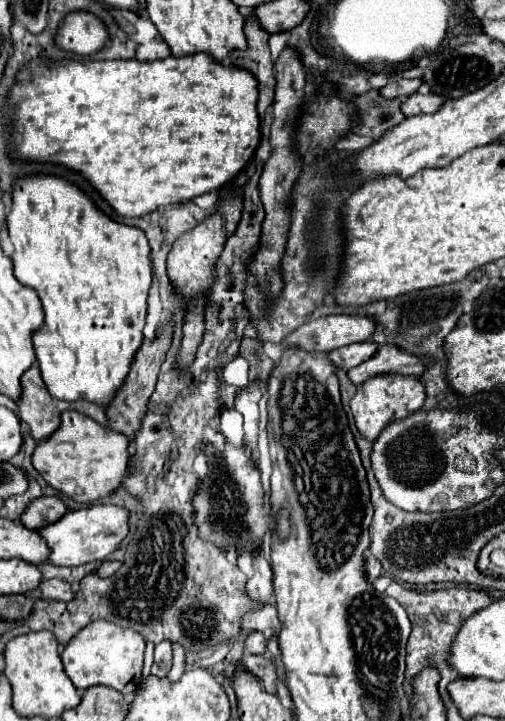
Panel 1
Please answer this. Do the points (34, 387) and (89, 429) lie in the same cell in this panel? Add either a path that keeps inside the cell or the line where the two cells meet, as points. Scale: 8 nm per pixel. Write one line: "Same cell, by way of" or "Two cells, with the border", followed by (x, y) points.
Two cells, with the border (38, 443), (48, 438), (51, 433), (58, 429), (61, 422), (60, 416), (65, 411), (81, 412), (106, 427)

